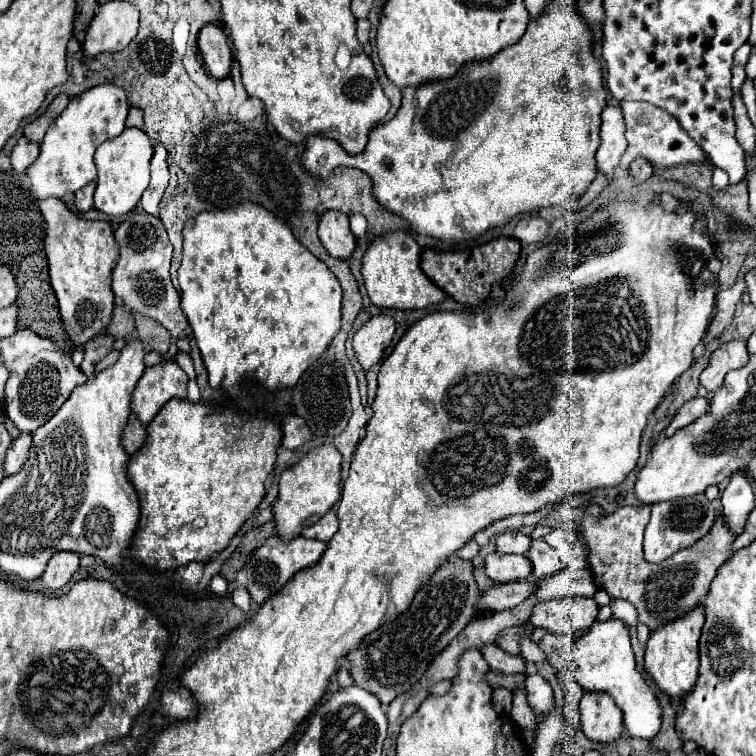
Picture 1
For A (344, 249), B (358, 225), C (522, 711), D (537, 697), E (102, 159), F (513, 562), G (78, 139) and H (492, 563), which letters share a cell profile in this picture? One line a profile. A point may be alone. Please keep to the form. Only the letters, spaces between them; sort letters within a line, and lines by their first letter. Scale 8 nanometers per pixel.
A
B
C
D
E
F H
G

